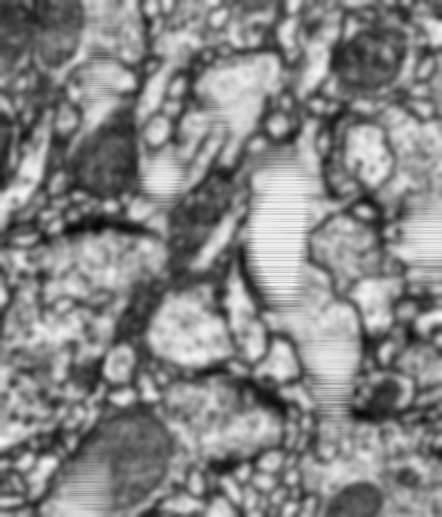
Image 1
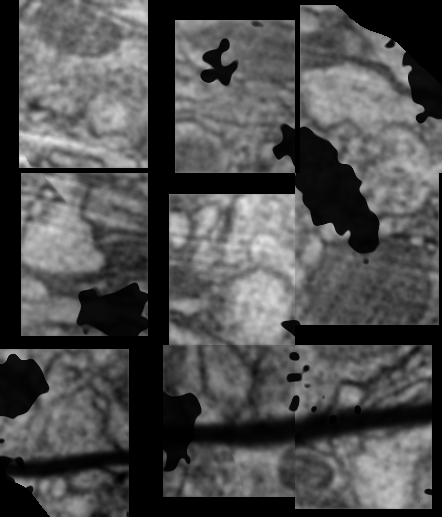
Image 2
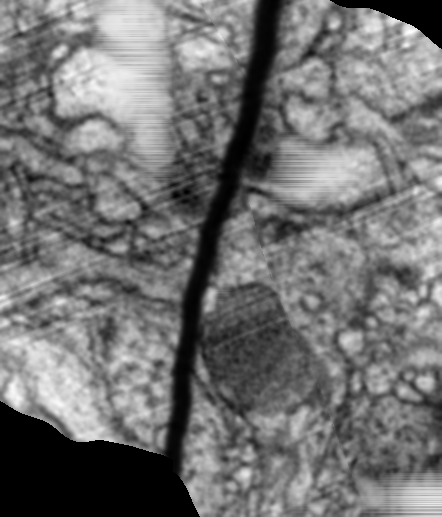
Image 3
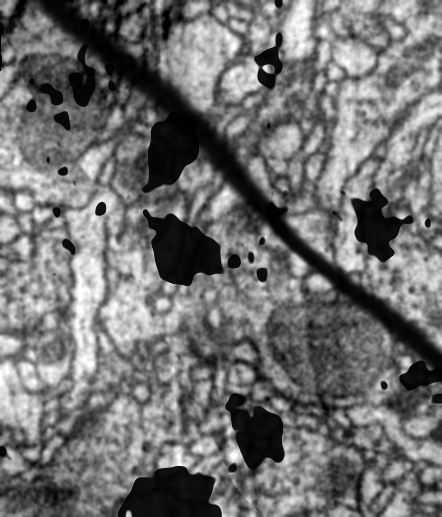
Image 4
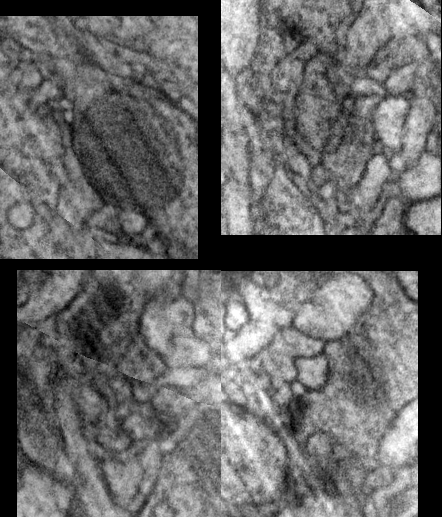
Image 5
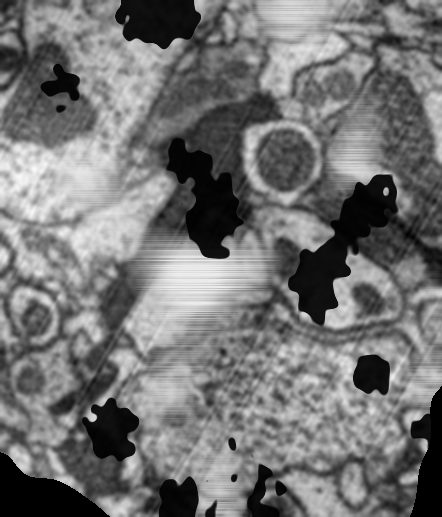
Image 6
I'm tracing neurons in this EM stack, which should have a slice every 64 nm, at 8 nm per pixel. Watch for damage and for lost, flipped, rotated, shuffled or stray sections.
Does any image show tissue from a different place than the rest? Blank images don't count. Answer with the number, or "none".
6

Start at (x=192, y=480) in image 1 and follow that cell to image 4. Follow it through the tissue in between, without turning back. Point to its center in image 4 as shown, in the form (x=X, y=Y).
(x=242, y=374)

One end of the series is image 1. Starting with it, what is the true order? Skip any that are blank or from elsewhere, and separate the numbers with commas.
1, 2, 5, 3, 4

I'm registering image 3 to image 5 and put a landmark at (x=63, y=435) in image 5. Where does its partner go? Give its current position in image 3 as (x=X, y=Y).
(x=176, y=122)

